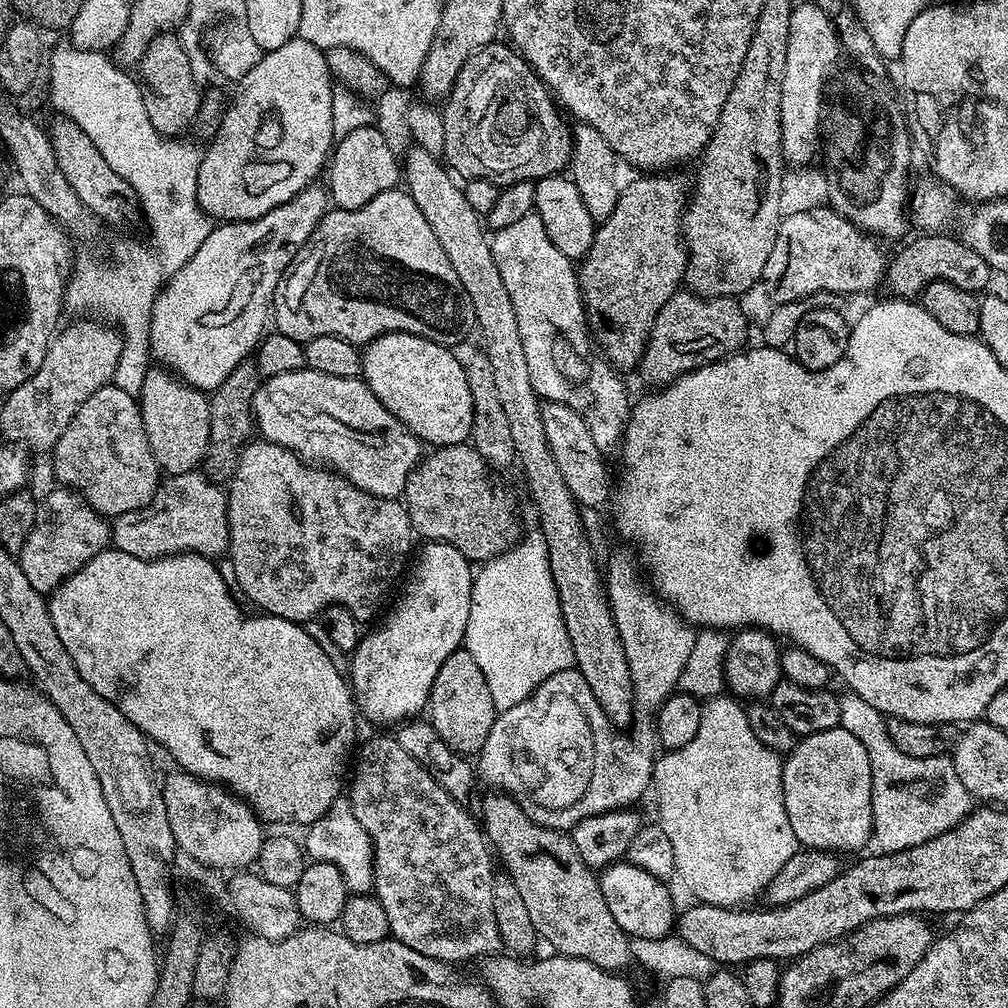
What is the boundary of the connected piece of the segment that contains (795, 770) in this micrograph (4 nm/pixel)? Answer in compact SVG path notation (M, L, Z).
M831 728L822 730L813 736L805 736L797 743L794 751L787 753L783 761L784 773L782 774L782 786L784 787L784 805L786 814L790 818L790 830L794 830L797 841L808 850L827 850L833 854L845 854L844 852L856 852L864 848L873 839L872 834L872 775L870 774L870 758L866 758L866 746L854 738L845 728Z

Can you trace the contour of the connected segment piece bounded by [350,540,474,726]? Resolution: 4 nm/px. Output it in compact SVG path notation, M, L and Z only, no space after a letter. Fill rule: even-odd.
M440 540L424 542L421 543L421 545L420 553L418 553L418 548L414 559L411 561L410 567L407 569L406 581L408 580L408 585L405 586L404 593L397 598L396 605L394 605L392 609L390 609L391 607L387 609L387 612L389 611L388 617L386 617L373 632L365 631L363 635L361 635L360 644L356 647L356 651L351 653L350 656L350 660L352 660L350 687L356 702L356 710L363 719L365 716L372 724L392 724L392 726L399 726L404 724L409 718L419 717L428 707L428 696L432 693L434 678L438 678L438 670L442 670L442 662L446 662L446 658L450 658L450 654L457 652L464 643L464 631L466 630L466 622L470 614L470 594L472 593L472 585L474 583L473 565L462 554L462 550L458 550L449 544L443 544Z

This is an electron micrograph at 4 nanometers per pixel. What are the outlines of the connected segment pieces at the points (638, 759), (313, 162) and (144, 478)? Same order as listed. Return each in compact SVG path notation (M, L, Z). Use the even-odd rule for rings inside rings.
M570 667L546 678L546 682L539 684L526 699L518 702L518 706L510 706L510 710L497 715L494 726L490 730L490 738L486 738L482 750L478 753L478 760L480 760L478 776L480 780L484 779L492 787L489 789L499 790L505 797L511 798L521 805L524 815L534 821L538 827L549 830L571 830L578 822L582 822L582 818L590 818L594 814L603 812L616 812L619 808L635 805L635 800L644 791L649 791L652 782L652 765L656 763L658 755L656 729L652 726L635 728L631 729L632 736L627 736L629 734L627 731L614 730L614 726L606 718L602 706L598 706L598 698L594 698L594 694L590 694L590 686L586 686L586 678L582 678L582 674L576 671L575 667Z
M293 38L285 45L272 51L265 51L260 60L244 77L235 85L236 93L232 96L232 105L223 109L220 117L220 126L216 130L216 135L207 141L208 149L203 149L198 166L198 178L196 179L196 202L200 209L207 212L209 216L220 222L231 222L233 220L253 220L262 218L270 210L290 202L290 198L297 196L303 188L307 188L309 183L317 179L316 175L321 175L326 161L334 147L334 137L332 134L331 104L334 91L334 77L328 68L325 53L316 45L299 38Z
M115 383L105 384L70 418L64 433L50 449L52 472L59 483L71 488L98 515L115 518L144 508L156 497L162 473L146 442L142 414L137 397Z

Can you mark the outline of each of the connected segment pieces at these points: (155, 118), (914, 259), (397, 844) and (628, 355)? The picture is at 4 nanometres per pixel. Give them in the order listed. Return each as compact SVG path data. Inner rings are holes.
M171 31L161 32L159 36L153 38L146 46L138 65L139 83L142 85L144 94L144 105L146 114L152 123L152 131L165 138L180 138L188 127L197 123L200 115L200 101L202 92L196 89L196 76L192 73L192 60L188 57L188 52L184 49L184 44Z
M920 234L917 240L912 240L897 256L888 261L886 285L893 297L916 298L930 282L941 280L958 286L958 290L966 290L977 294L983 293L988 283L994 279L992 267L970 246L966 246L955 235Z
M393 735L376 736L370 739L360 750L354 776L350 778L348 799L351 802L355 817L362 823L367 836L372 839L373 850L373 889L374 894L386 911L389 933L393 939L402 941L412 950L417 950L426 957L434 958L444 963L459 964L466 960L487 958L497 955L502 949L501 935L498 931L497 918L494 915L494 888L493 878L496 870L492 868L492 854L483 833L481 825L465 812L464 806L449 796L431 775L429 769L418 763L408 751L397 742Z
M640 174L637 180L624 184L613 212L597 227L588 255L578 264L580 293L584 296L587 315L592 318L597 316L604 323L600 332L603 355L613 368L624 374L639 365L657 314L685 283L688 250L682 235L682 221L690 184L676 175L680 174Z

